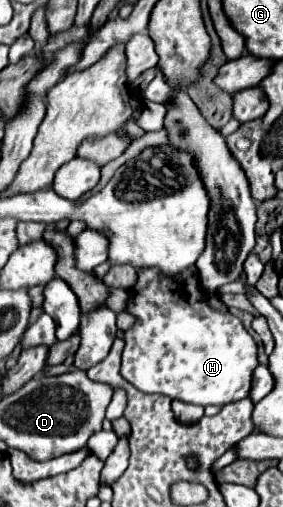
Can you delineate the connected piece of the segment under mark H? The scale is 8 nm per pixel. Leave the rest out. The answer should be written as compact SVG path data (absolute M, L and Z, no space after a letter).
M196 266L190 268L194 280L189 285L180 284L176 281L176 276L162 276L160 272L156 270L138 270L138 282L134 284L134 294L130 292L130 300L128 300L128 312L136 316L136 324L132 328L128 328L124 332L124 352L122 352L122 368L120 368L120 374L130 382L134 384L140 392L146 392L146 394L166 394L170 398L178 398L182 402L188 402L188 404L200 404L200 406L208 406L208 404L216 404L216 406L222 406L222 404L228 404L228 402L234 402L234 400L240 400L240 398L246 398L248 392L250 392L250 378L252 378L252 370L258 366L258 348L256 348L256 342L254 338L246 332L246 328L242 326L242 322L232 316L232 314L222 314L218 310L212 310L206 300L204 300L204 292L200 290L200 284L198 284L198 269Z

